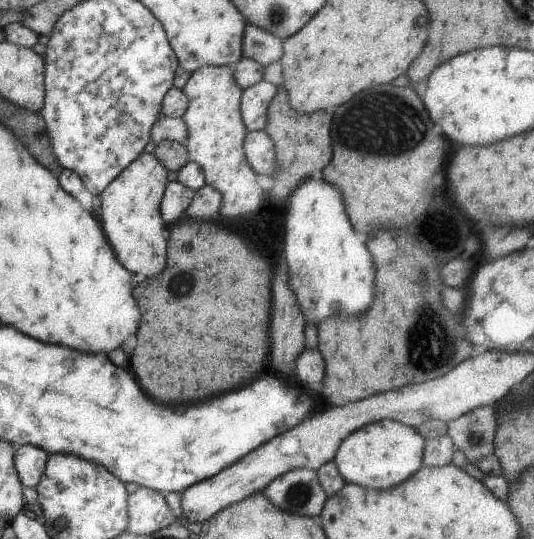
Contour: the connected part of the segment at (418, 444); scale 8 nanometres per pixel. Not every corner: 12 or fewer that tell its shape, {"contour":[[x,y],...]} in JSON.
{"contour":[[378,420],[334,461],[346,483],[385,490],[423,467],[416,427]]}

